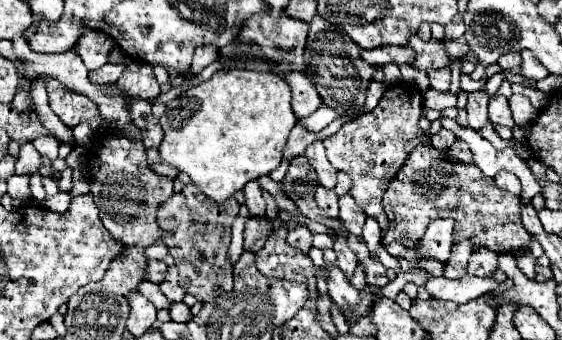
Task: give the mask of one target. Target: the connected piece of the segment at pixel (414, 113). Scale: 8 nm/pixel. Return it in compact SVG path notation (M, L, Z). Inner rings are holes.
M394 84L388 86L382 100L372 112L358 116L356 120L346 122L334 136L324 140L328 160L336 170L344 170L352 176L350 194L360 204L360 208L378 220L380 226L388 226L388 216L382 208L382 194L386 184L398 174L400 166L408 160L410 152L406 150L406 142L420 138L420 144L430 146L430 134L418 128L418 120L422 116L422 94L414 84Z

